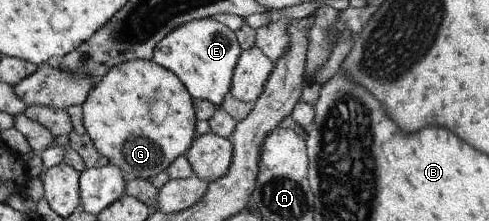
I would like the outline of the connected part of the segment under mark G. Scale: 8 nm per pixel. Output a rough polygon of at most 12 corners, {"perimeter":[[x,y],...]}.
{"perimeter":[[152,60],[110,67],[80,107],[98,155],[146,180],[196,137]]}

